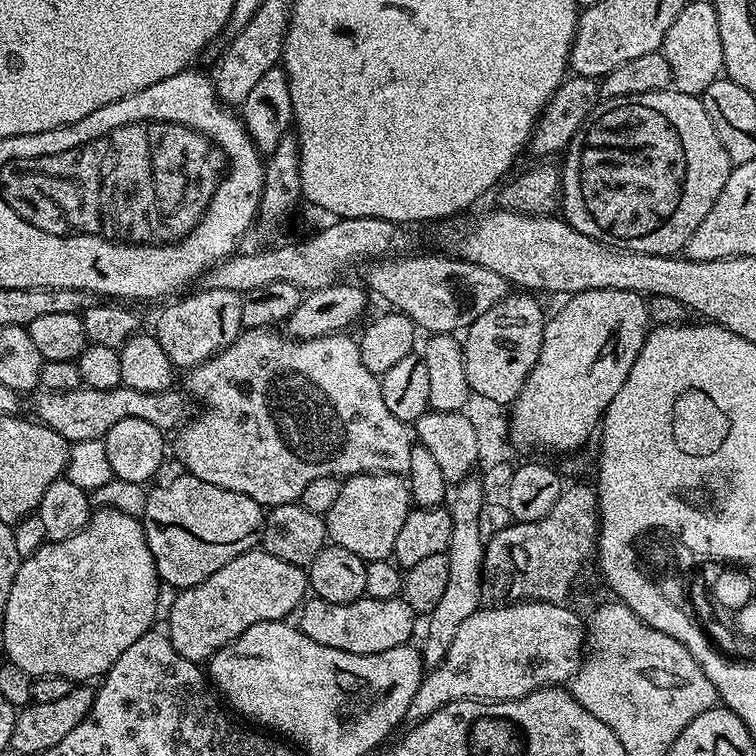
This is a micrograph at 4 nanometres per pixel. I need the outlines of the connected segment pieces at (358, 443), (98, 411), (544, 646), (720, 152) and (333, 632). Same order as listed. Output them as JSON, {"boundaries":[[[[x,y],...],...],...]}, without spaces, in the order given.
{"boundaries":[[[[244,328],[240,337],[233,344],[226,346],[217,356],[211,356],[206,362],[202,362],[197,368],[193,368],[187,373],[187,395],[197,401],[200,399],[204,403],[204,409],[201,410],[200,416],[193,415],[175,433],[175,436],[177,435],[176,456],[184,463],[183,471],[202,482],[210,482],[210,486],[246,494],[246,498],[254,498],[254,502],[258,502],[261,506],[275,506],[299,501],[302,490],[306,490],[306,486],[310,486],[310,482],[314,482],[314,478],[323,476],[347,478],[358,476],[362,472],[406,474],[410,470],[410,450],[414,446],[409,425],[394,418],[394,414],[390,414],[386,402],[382,402],[381,377],[375,376],[370,370],[366,370],[366,366],[362,366],[359,343],[353,337],[351,340],[348,334],[319,336],[313,340],[299,342],[281,336],[272,328]]],[[[81,386],[69,392],[41,391],[35,397],[37,400],[34,416],[39,423],[62,434],[62,438],[69,442],[101,439],[108,433],[110,426],[122,422],[122,418],[142,418],[142,422],[150,422],[158,426],[161,432],[168,434],[179,429],[193,411],[191,410],[193,401],[183,391],[180,391],[181,393],[176,391],[139,392],[123,386],[110,390]]],[[[515,602],[516,604],[504,604],[501,608],[488,608],[481,606],[477,612],[470,614],[470,618],[466,618],[466,622],[462,622],[462,626],[458,626],[458,631],[454,634],[454,642],[450,642],[450,650],[446,650],[446,658],[442,663],[434,669],[431,669],[425,675],[424,681],[418,686],[418,694],[414,694],[414,702],[410,702],[410,706],[404,715],[405,721],[419,722],[432,714],[434,710],[438,710],[442,706],[446,706],[451,700],[483,700],[485,702],[495,702],[497,700],[521,700],[523,696],[528,696],[534,690],[539,688],[547,688],[549,686],[564,686],[571,681],[576,675],[582,663],[582,653],[586,648],[586,624],[580,616],[572,608],[564,608],[560,602]]],[[[675,90],[651,92],[650,94],[630,94],[613,100],[601,99],[597,103],[596,109],[584,119],[582,126],[574,134],[572,141],[568,143],[562,159],[564,159],[564,164],[562,163],[560,168],[558,208],[565,222],[574,230],[603,244],[624,248],[628,252],[641,252],[655,256],[674,256],[683,249],[684,245],[688,243],[688,239],[694,234],[694,230],[698,230],[698,226],[702,226],[706,214],[710,214],[710,206],[714,206],[714,202],[718,202],[718,194],[722,194],[722,186],[726,186],[726,178],[730,178],[734,167],[722,142],[718,142],[718,134],[706,114],[703,99],[700,96],[691,96]]],[[[363,595],[359,600],[339,604],[315,598],[305,599],[299,609],[298,627],[306,634],[306,638],[314,638],[322,646],[334,646],[338,650],[346,650],[350,654],[382,654],[382,650],[394,650],[394,646],[402,646],[413,638],[412,631],[416,628],[418,613],[400,596],[394,598],[370,598]]]]}

